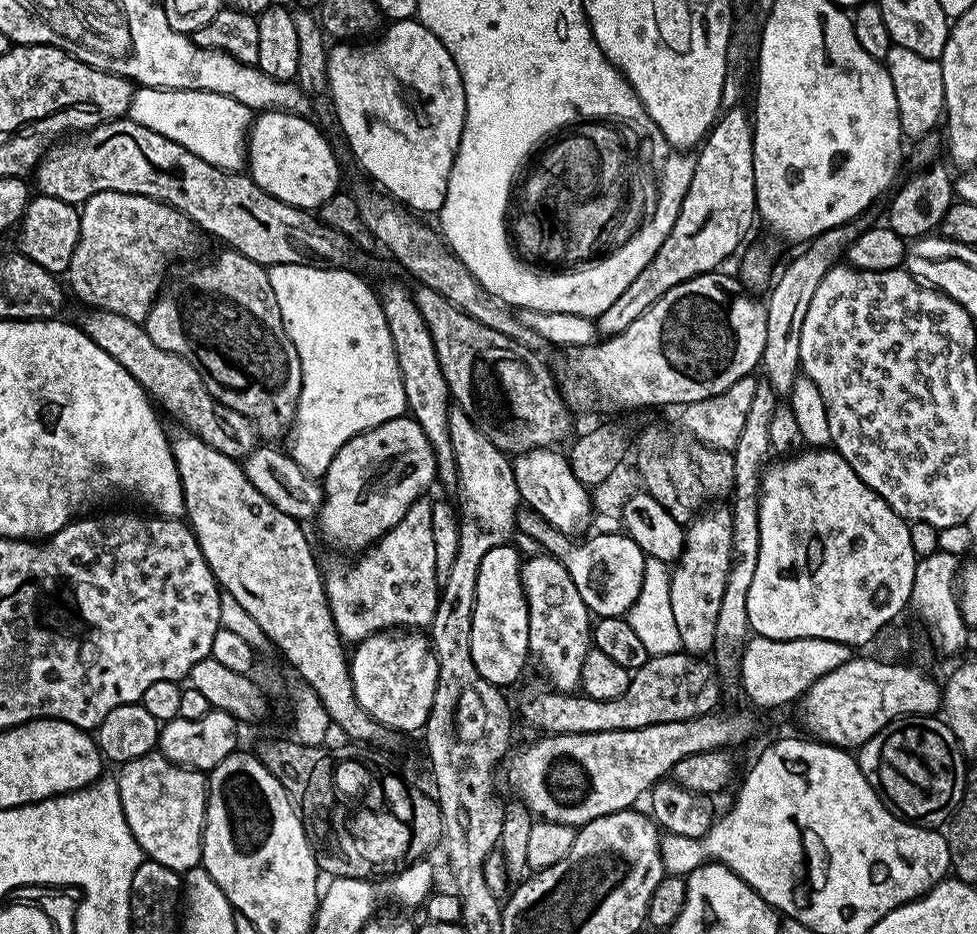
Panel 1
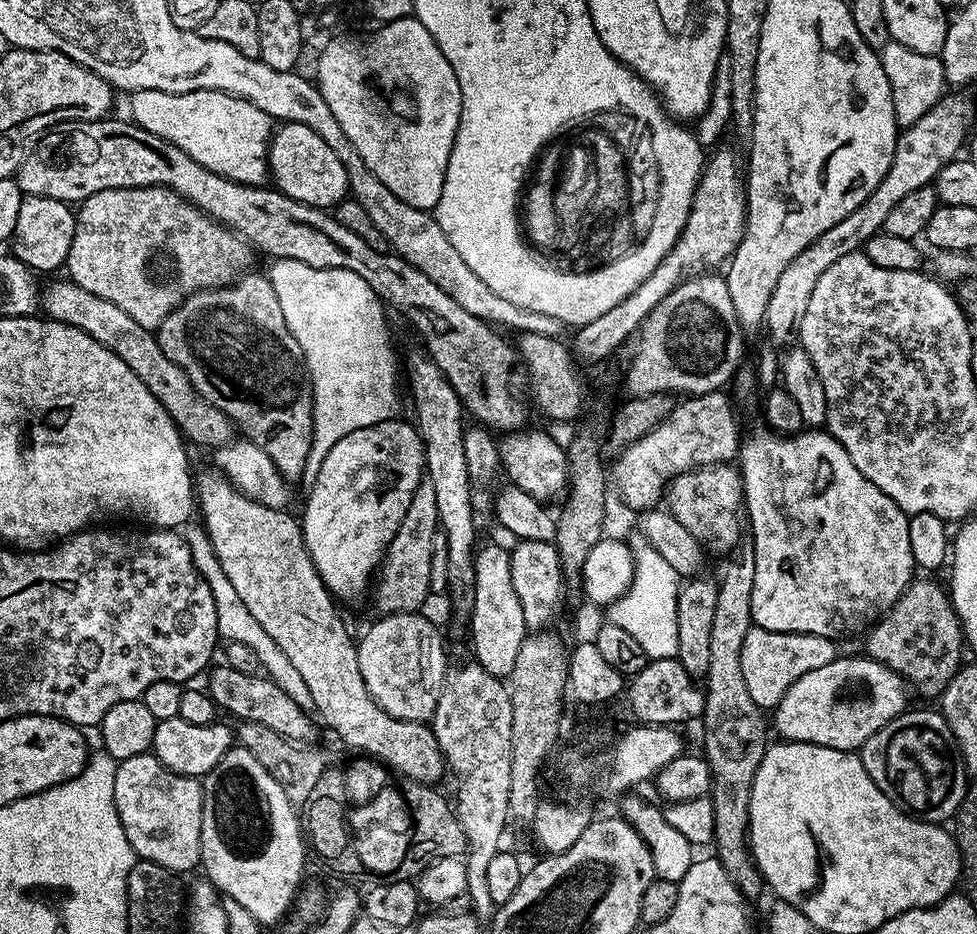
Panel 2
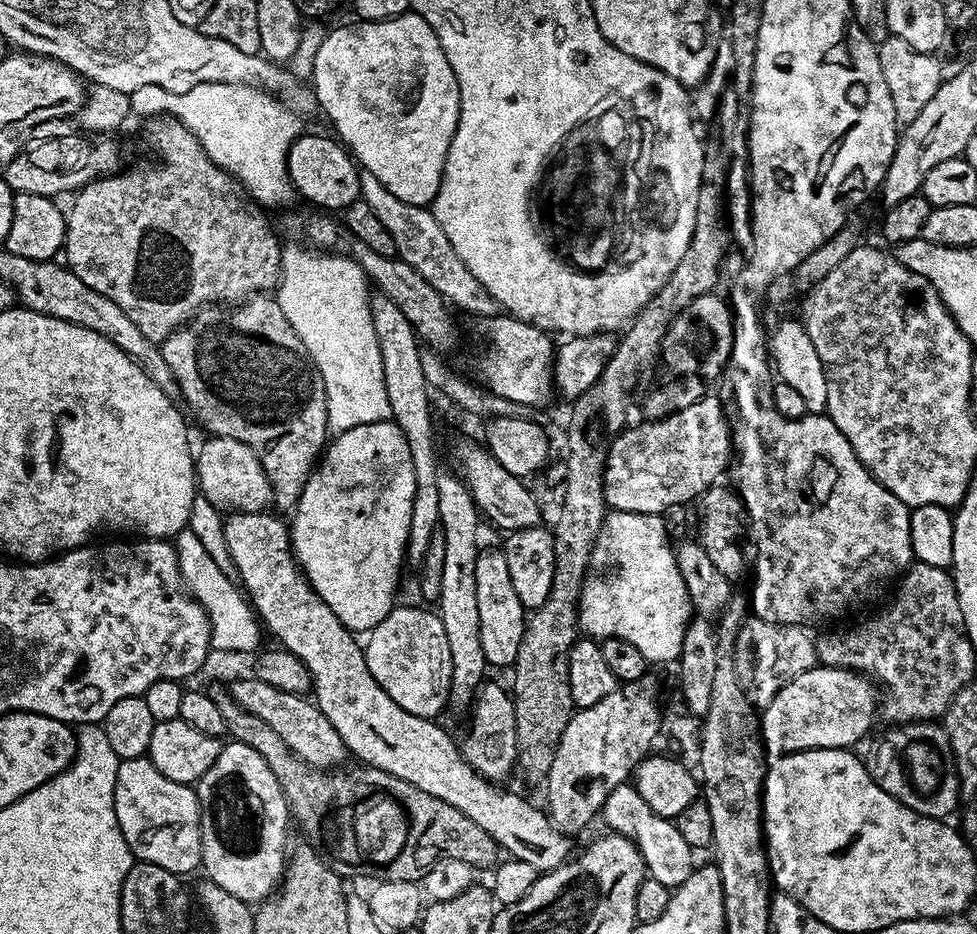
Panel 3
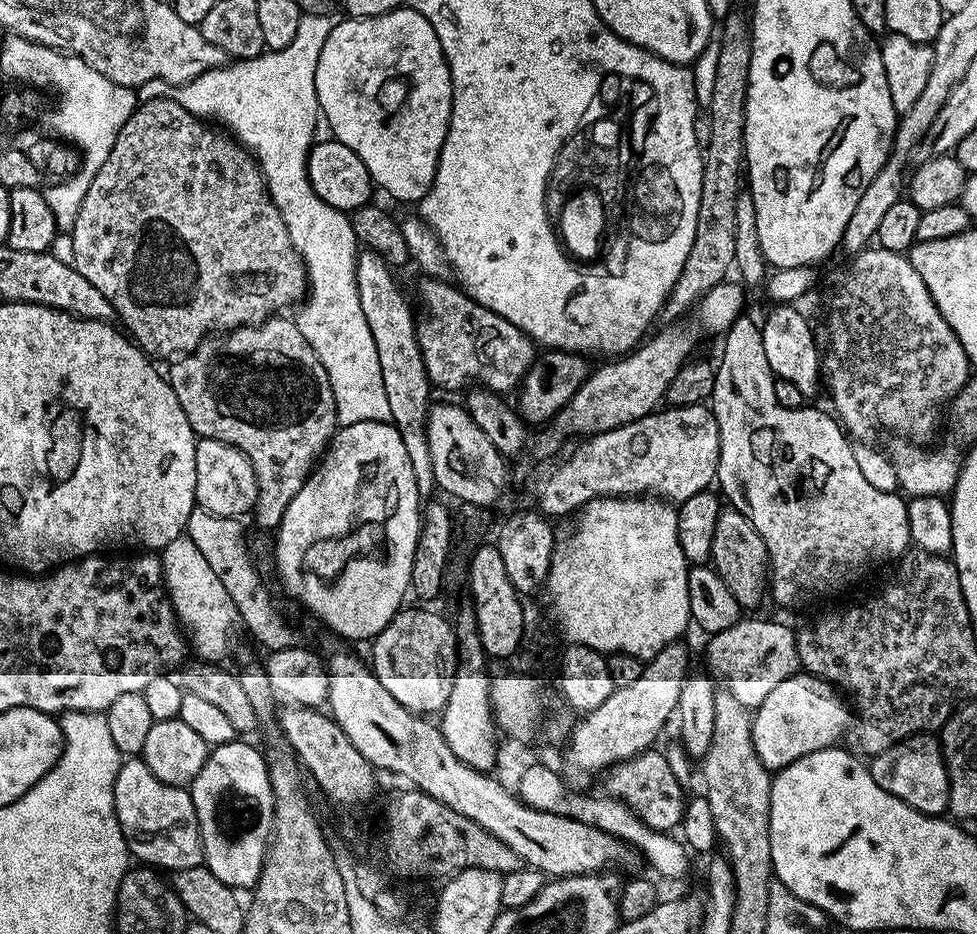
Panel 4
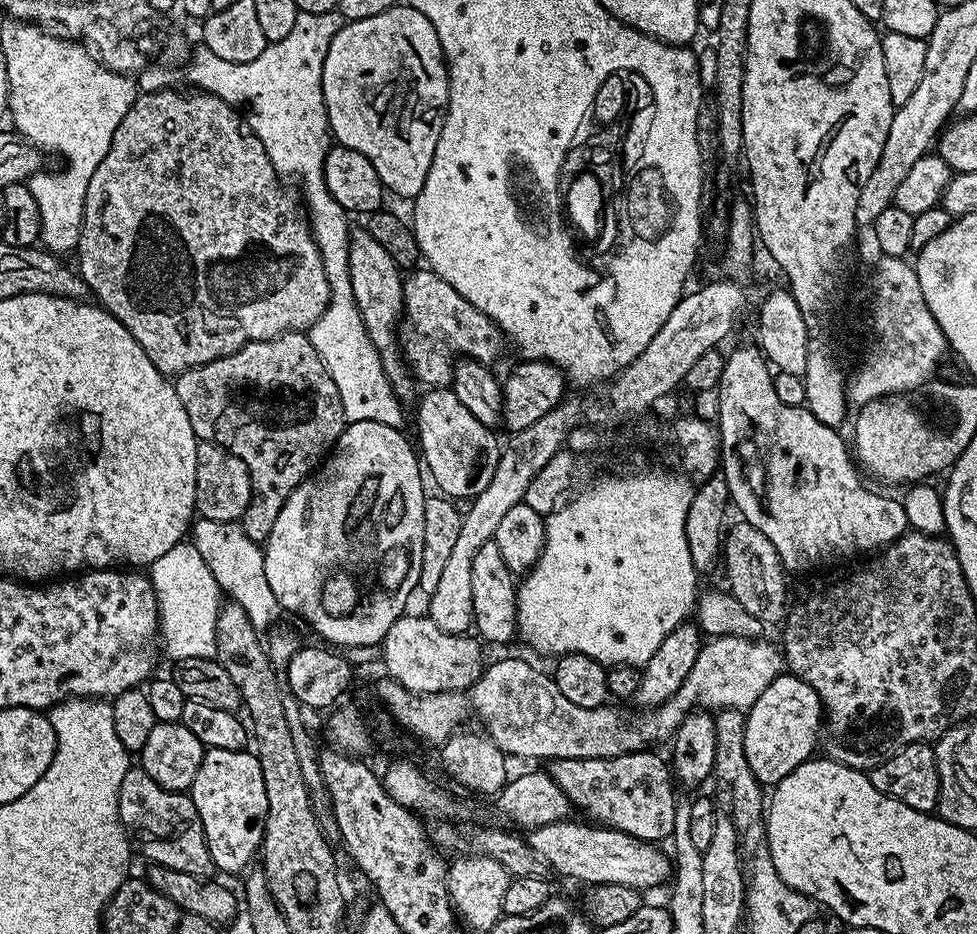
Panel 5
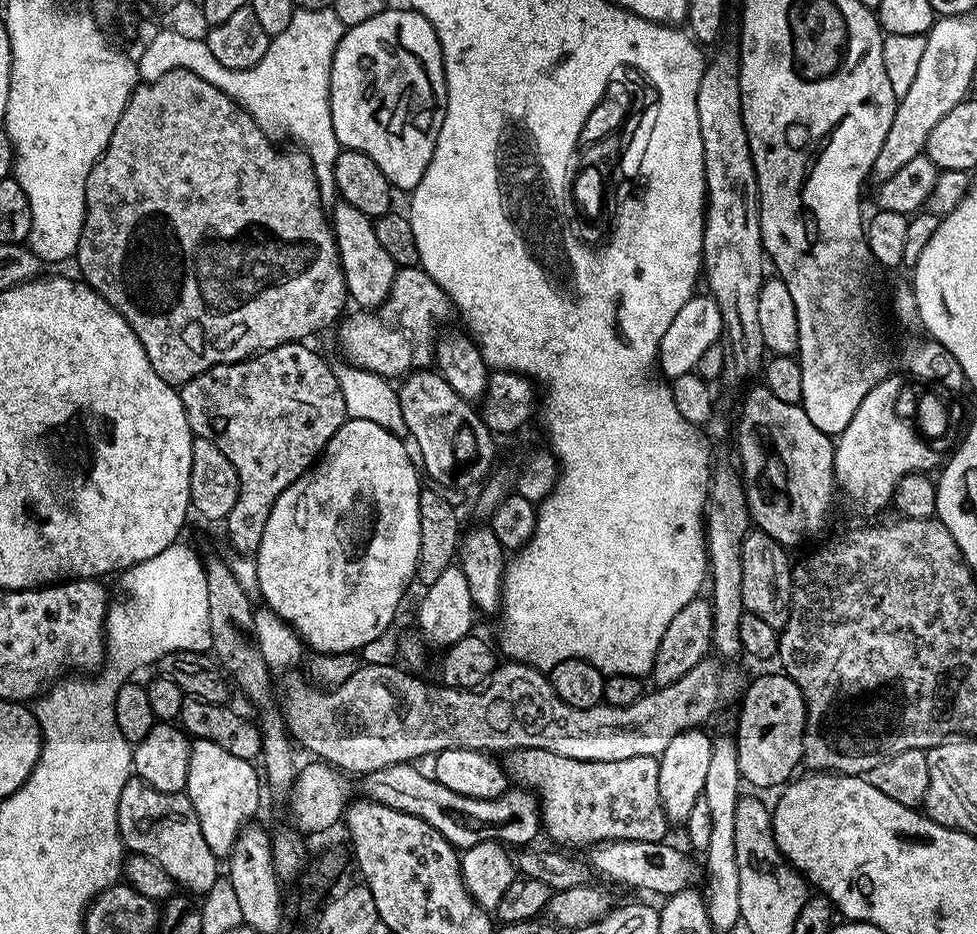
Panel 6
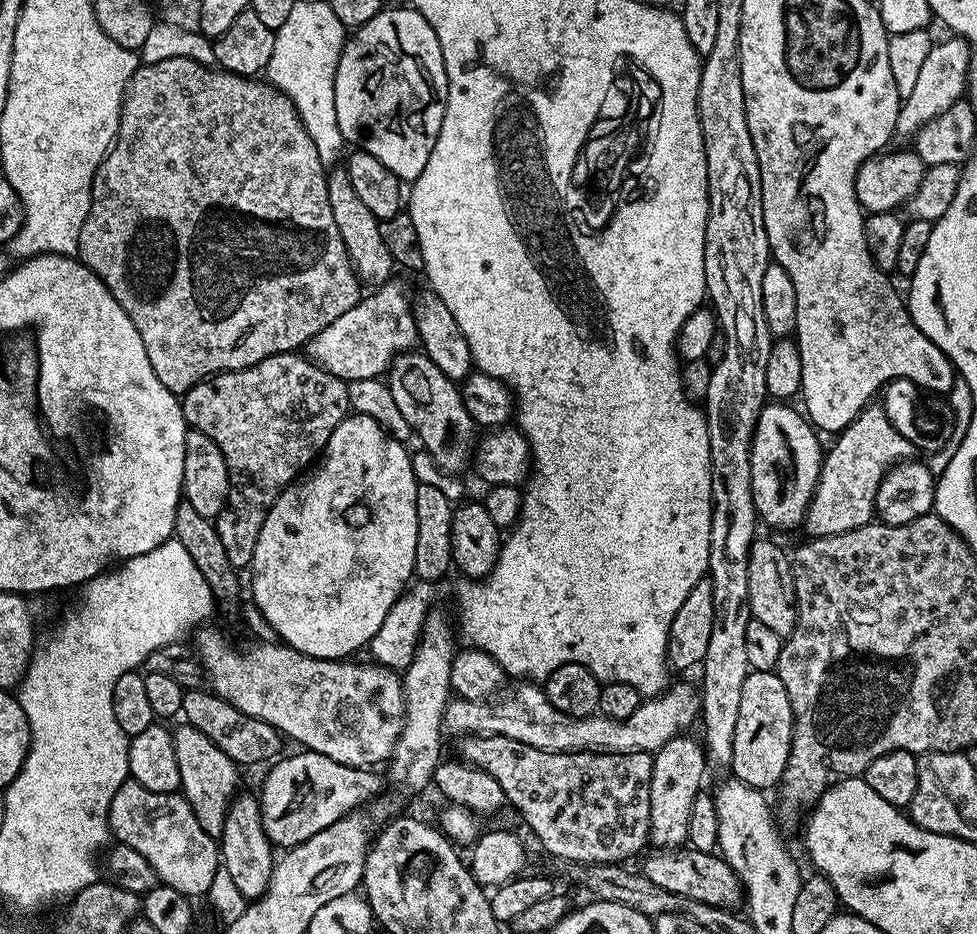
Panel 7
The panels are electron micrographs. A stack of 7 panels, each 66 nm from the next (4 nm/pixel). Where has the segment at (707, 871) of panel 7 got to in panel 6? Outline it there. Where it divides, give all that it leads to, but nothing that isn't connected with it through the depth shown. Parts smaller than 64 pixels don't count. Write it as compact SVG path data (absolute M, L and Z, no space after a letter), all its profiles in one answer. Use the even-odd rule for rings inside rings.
M607 840L604 844L594 844L586 856L593 873L600 875L601 872L606 879L626 884L630 888L645 888L646 891L660 896L659 898L670 897L697 883L698 864L691 858L689 853L679 852L663 842L637 840Z

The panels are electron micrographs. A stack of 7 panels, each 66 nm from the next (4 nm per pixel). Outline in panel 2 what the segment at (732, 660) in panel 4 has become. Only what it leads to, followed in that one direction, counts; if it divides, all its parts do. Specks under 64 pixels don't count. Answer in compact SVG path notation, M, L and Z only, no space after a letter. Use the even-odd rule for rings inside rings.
M753 626L746 634L745 641L742 642L742 678L746 678L746 690L750 690L750 698L762 710L775 709L780 699L810 670L818 670L818 666L826 666L826 662L836 659L838 649L837 641L827 636L815 636L814 634L798 634L797 632L775 632L765 628Z

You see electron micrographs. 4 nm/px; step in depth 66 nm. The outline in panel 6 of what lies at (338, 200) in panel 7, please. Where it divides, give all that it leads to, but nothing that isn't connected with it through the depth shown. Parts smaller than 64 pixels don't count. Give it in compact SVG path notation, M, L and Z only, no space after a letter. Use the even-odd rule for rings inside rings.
M345 202L337 205L336 209L331 209L330 223L351 303L356 303L355 307L360 310L375 310L388 299L396 277L396 263L379 244L378 234L374 234L373 217L362 214L358 206Z

